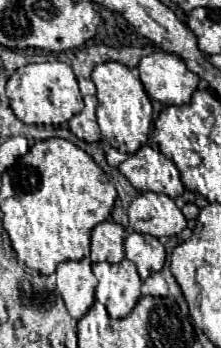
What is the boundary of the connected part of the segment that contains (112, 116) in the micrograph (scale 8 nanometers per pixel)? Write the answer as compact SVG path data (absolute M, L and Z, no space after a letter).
M107 61L93 69L91 79L97 87L97 123L101 137L115 149L123 153L135 153L141 145L147 143L147 137L153 123L152 101L143 87L143 83L131 73L129 67Z

